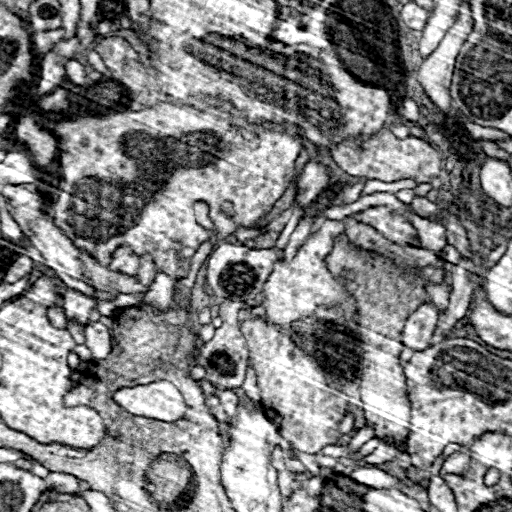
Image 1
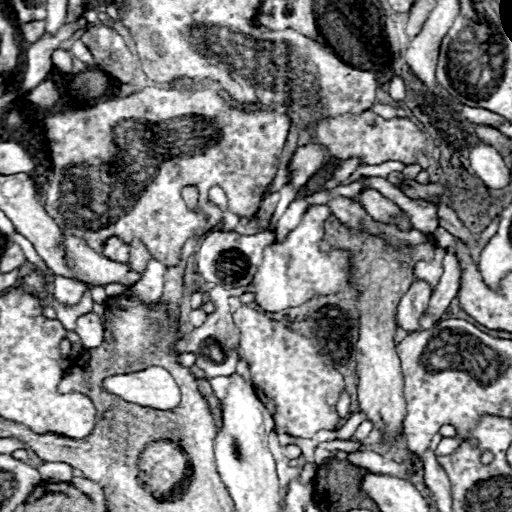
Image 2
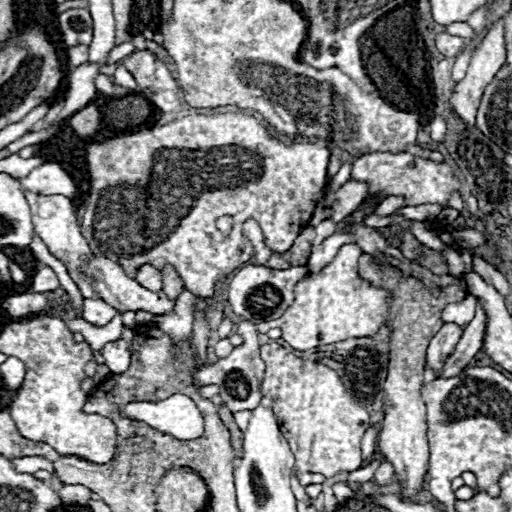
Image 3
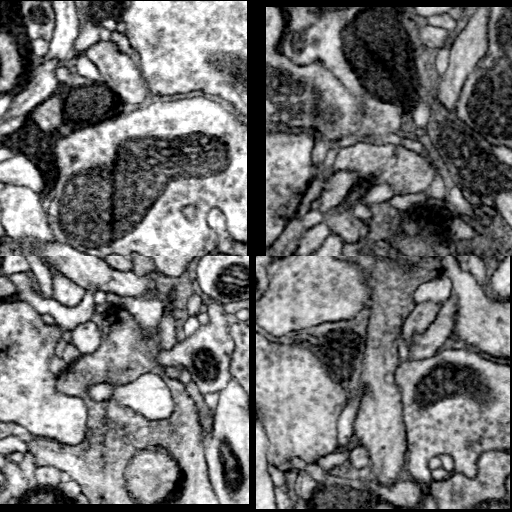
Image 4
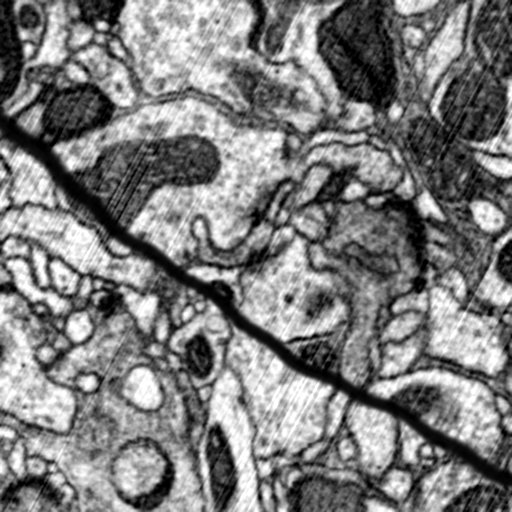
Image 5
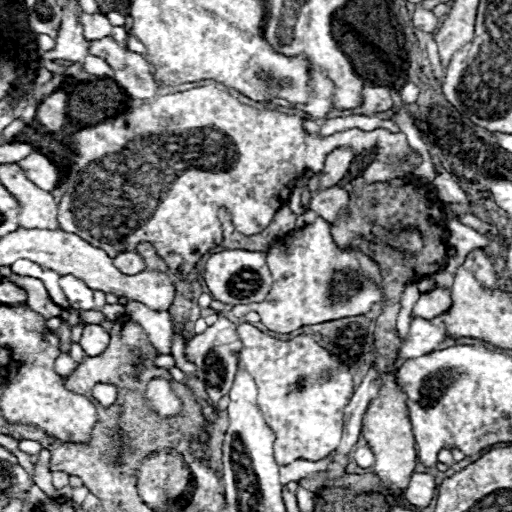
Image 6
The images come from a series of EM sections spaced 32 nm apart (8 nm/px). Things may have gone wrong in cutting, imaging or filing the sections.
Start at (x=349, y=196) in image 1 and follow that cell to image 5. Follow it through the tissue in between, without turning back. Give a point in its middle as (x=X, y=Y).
(x=353, y=191)

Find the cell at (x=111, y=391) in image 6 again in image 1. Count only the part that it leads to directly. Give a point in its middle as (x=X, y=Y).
(x=162, y=402)

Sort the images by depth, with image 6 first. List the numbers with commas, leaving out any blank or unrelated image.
6, 5, 4, 3, 2, 1

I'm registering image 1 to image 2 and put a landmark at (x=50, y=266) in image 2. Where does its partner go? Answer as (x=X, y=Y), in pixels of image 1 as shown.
(x=59, y=276)

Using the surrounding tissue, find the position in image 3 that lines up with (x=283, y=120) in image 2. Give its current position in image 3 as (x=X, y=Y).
(x=322, y=157)

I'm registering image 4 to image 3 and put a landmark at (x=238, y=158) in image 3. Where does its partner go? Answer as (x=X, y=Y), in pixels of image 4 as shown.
(x=202, y=146)

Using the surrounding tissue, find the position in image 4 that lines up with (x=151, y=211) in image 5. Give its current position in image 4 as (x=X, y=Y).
(x=167, y=203)

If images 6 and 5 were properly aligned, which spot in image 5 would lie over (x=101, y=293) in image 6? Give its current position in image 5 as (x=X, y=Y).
(x=89, y=277)

